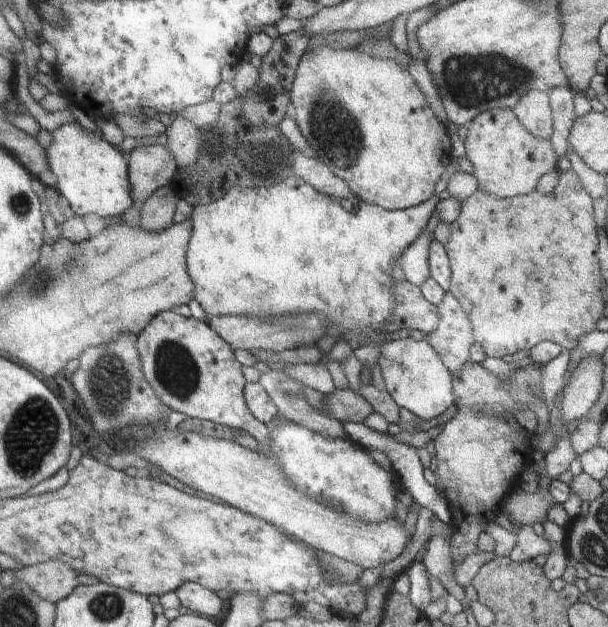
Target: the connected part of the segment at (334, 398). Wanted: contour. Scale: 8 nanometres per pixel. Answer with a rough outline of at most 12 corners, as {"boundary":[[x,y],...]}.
{"boundary":[[350,389],[327,396],[332,419],[362,423],[371,403]]}

